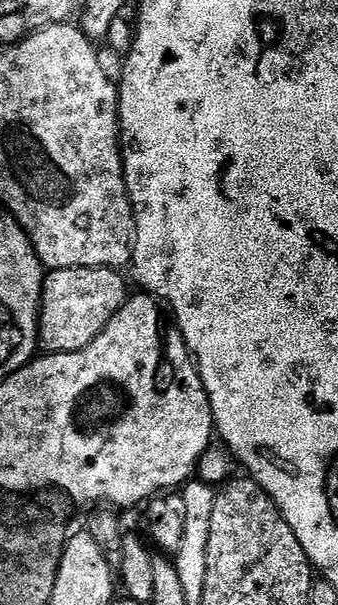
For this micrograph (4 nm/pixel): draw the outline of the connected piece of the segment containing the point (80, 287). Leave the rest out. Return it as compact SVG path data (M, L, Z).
M52 268L43 277L43 293L41 294L41 302L39 303L39 343L38 347L44 353L53 352L76 352L85 346L89 346L89 342L93 342L93 338L97 338L97 334L101 332L111 320L111 316L117 312L127 301L129 289L123 281L124 273L114 268Z

